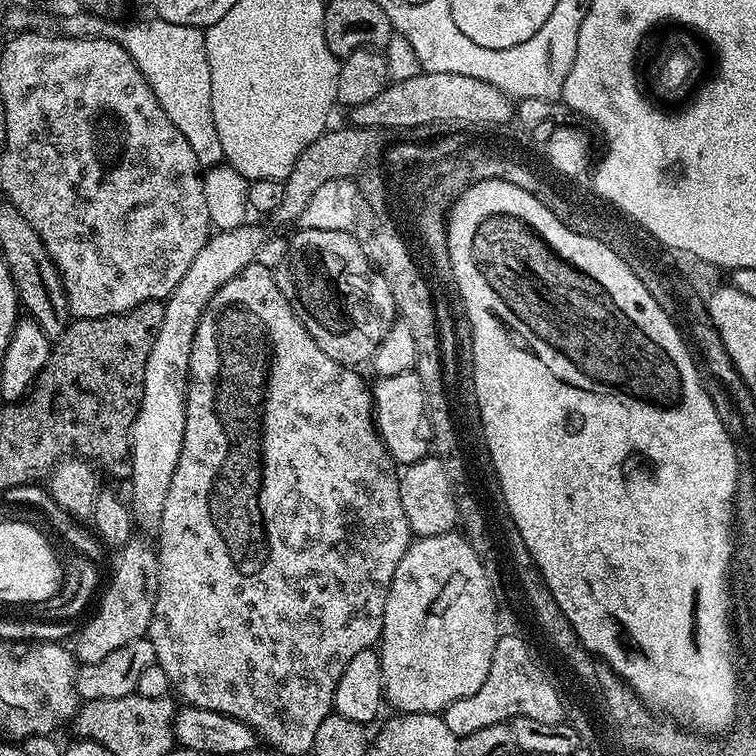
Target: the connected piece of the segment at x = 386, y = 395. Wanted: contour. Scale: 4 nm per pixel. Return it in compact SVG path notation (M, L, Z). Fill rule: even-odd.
M413 370L406 374L390 374L379 377L371 385L372 407L376 431L384 449L397 465L413 464L426 458L433 451L430 422L426 420L422 383Z

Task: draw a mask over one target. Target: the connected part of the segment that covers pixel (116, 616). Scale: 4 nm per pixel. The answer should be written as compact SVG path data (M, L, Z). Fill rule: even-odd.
M139 538L129 540L120 549L116 581L111 592L108 592L102 606L87 617L88 625L81 630L80 637L76 640L74 655L80 664L102 662L102 658L106 658L106 654L114 654L118 646L126 646L126 642L147 637L156 601L156 572L160 569L156 554L157 549L153 545L151 548Z

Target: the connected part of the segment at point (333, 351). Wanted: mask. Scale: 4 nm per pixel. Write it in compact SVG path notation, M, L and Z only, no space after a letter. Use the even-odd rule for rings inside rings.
M296 230L288 240L286 258L282 258L274 275L278 290L282 290L302 326L339 364L367 365L378 350L378 342L397 323L392 296L381 275L372 275L370 262L351 231Z

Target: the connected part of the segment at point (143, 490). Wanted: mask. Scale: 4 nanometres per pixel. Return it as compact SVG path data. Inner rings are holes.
M245 222L234 229L217 231L209 235L206 246L198 250L194 262L190 262L190 270L182 274L182 282L174 286L174 290L163 301L164 313L162 314L162 326L158 326L158 334L154 338L154 346L150 346L150 358L146 358L146 370L144 371L144 389L140 399L140 409L132 423L130 433L130 463L132 466L132 519L135 527L144 532L159 533L162 522L162 506L166 506L166 493L170 490L170 478L174 478L174 470L178 466L178 458L184 441L186 428L186 414L184 401L186 399L186 379L188 376L188 362L192 357L192 342L196 333L196 326L200 321L200 315L204 313L204 307L214 298L214 294L223 284L230 282L242 271L246 265L253 263L262 242L266 238L258 225Z

